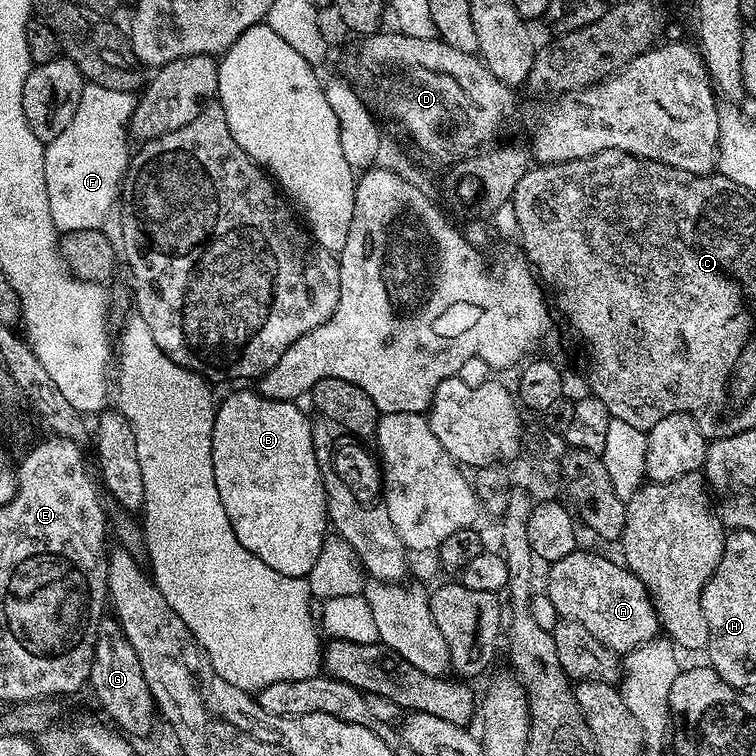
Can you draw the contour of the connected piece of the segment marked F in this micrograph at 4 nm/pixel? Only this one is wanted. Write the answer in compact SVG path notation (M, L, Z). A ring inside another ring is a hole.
M85 83L74 118L58 138L47 143L43 173L51 218L59 233L100 228L115 209L130 163L128 144L136 101L132 92Z

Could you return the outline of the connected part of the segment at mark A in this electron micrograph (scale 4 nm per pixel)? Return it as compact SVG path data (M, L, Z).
M577 550L566 554L566 558L558 558L558 562L547 565L548 571L548 600L557 613L557 617L566 620L577 620L598 642L602 642L607 648L611 648L617 654L627 654L639 644L647 640L655 640L661 635L660 619L656 616L656 608L652 604L652 598L648 595L646 586L623 563L615 564L596 552L583 552Z

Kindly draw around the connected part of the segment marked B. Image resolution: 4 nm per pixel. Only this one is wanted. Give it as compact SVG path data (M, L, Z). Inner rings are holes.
M256 390L230 393L216 406L212 461L218 498L222 498L222 507L226 509L226 518L230 518L230 526L238 542L242 542L254 558L262 558L270 570L278 574L307 577L329 535L330 525L326 494L314 450L314 424L304 417L300 406L291 400L271 400Z

